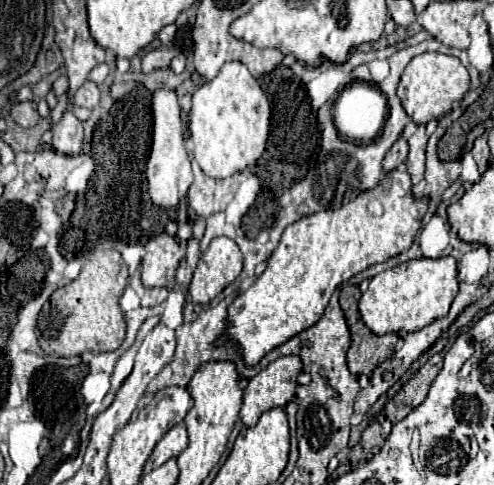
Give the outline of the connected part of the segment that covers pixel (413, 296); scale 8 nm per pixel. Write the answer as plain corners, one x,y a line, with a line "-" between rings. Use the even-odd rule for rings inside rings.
420,257
374,275
370,279
368,291
362,293
360,313
364,323
376,335
398,333
398,331
410,333
448,315
450,303
454,301
456,293
458,293
458,277
454,257
438,257
438,259

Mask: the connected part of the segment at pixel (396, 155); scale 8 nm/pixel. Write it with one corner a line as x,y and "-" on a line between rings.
400,137
400,139
392,145
392,149
386,153
386,157
384,157
384,161
382,161
382,171
384,171
384,173
394,171
396,167
400,167
400,165
406,161
406,155
408,155
408,143
406,143
404,137

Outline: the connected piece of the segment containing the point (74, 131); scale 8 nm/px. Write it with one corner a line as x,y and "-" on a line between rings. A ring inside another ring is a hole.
64,111
64,117
58,125
52,127
52,149
60,155
78,155
82,149
82,123
70,111

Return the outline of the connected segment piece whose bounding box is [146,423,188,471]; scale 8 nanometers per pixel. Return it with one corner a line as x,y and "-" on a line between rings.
178,423
174,425
154,447
148,463
146,463
146,469
156,469
160,467
162,463
166,463
170,457
178,457
188,445
188,433
186,433
186,425
184,423

